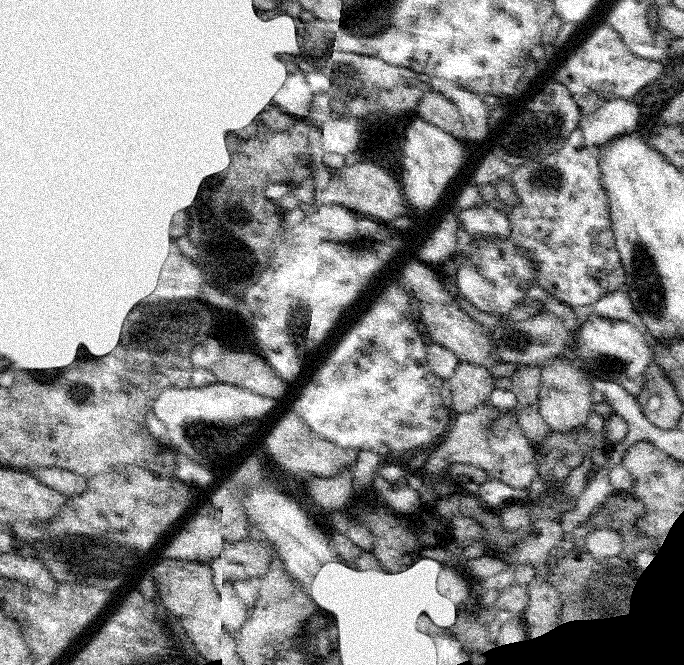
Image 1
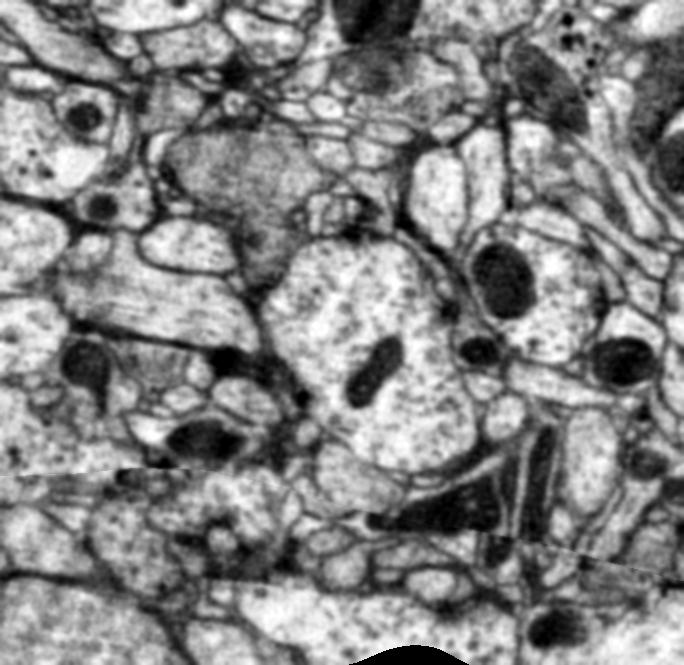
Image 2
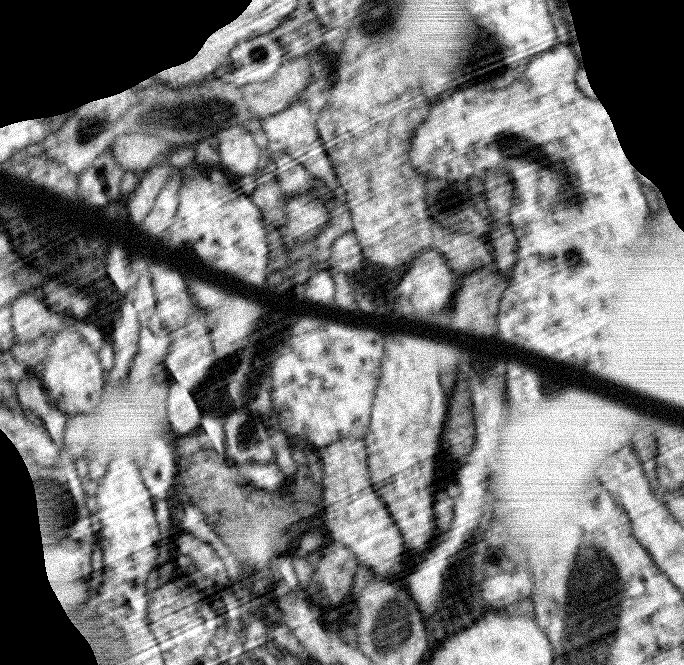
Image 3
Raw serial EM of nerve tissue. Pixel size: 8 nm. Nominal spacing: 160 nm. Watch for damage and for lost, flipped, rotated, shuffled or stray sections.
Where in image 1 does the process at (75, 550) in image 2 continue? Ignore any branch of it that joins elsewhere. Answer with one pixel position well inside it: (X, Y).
(0, 494)

